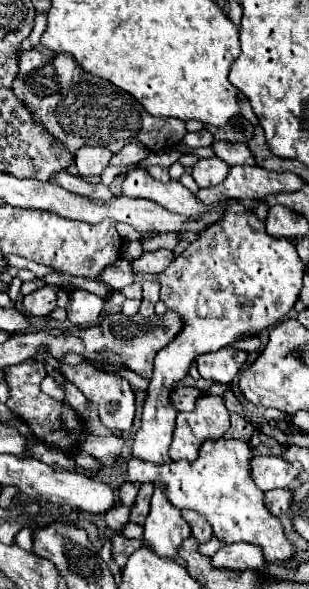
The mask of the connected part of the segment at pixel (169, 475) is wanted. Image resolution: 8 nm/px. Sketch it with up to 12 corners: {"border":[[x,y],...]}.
{"border":[[241,439],[205,441],[195,461],[127,459],[133,483],[163,483],[223,543],[293,555],[249,477]]}

